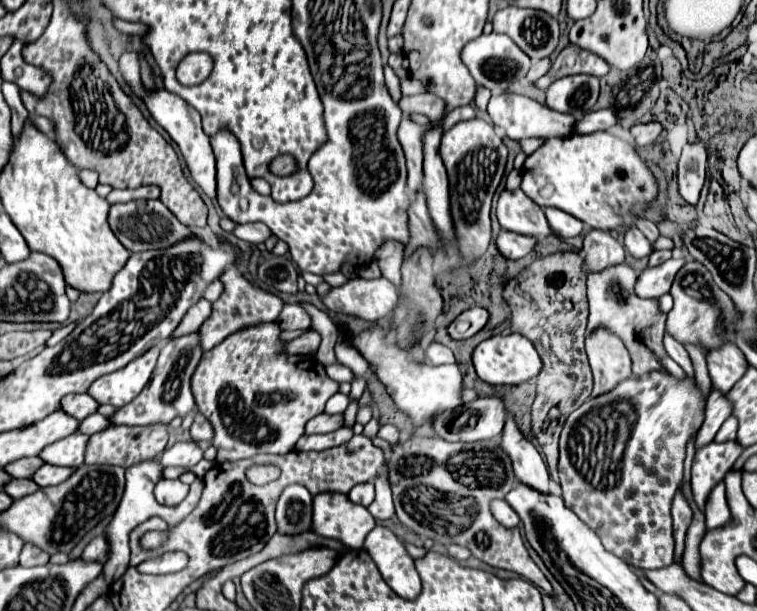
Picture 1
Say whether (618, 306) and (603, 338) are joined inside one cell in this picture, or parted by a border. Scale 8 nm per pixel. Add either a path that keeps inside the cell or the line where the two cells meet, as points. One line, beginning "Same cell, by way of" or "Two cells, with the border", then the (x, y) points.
Two cells, with the border (588, 332), (597, 327), (605, 326), (613, 333), (616, 333), (616, 336), (619, 336), (621, 341), (624, 341), (628, 352), (631, 354), (633, 375)

